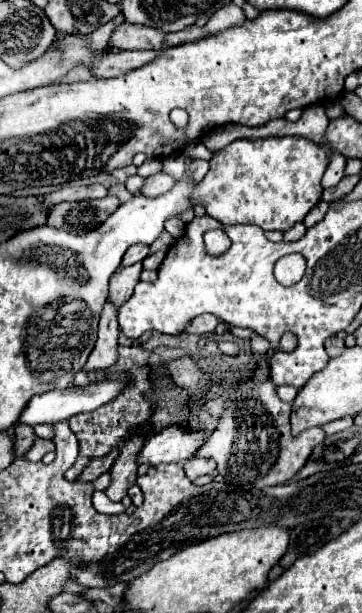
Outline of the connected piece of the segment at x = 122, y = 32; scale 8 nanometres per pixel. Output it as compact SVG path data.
M124 22L114 28L108 48L120 48L120 50L164 50L162 48L164 34L160 30L154 30L150 26L140 26L140 24L130 24Z

